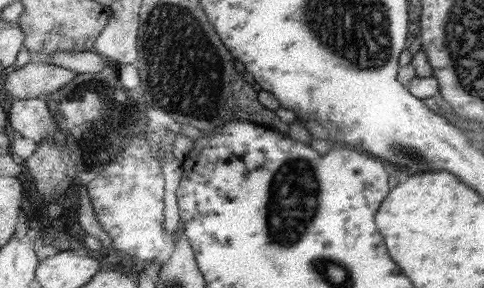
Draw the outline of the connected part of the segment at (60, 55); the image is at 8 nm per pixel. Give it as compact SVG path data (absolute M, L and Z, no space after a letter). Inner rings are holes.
M61 50L49 54L48 57L51 59L51 65L71 69L80 75L97 73L107 66L107 61L95 51L68 52Z

